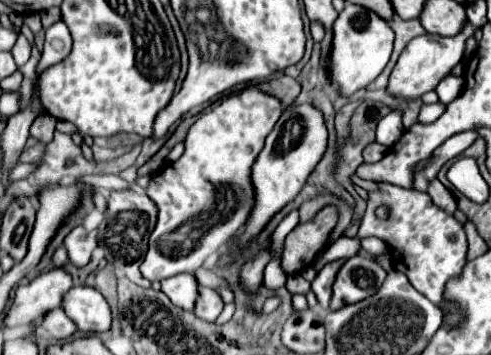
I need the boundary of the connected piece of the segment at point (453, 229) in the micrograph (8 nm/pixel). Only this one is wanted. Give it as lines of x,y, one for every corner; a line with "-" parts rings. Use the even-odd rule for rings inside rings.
385,182
377,186
377,190
367,192
367,210
357,238
381,238
391,250
393,268
403,272
415,290
443,310
445,326
457,326
463,320
463,312
445,300
443,288
451,278
459,276
463,272
463,264
467,264
467,236
463,224
457,222
449,212
437,208
425,192
415,188
405,190
-
379,206
387,206
387,218
377,218
375,210

